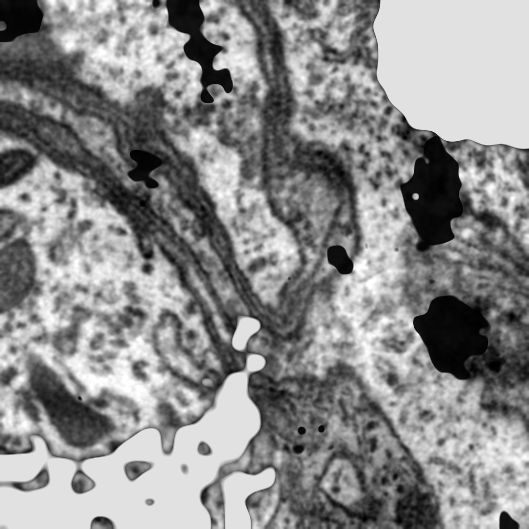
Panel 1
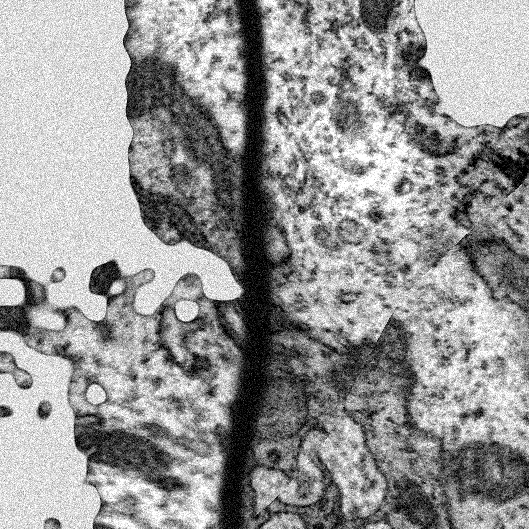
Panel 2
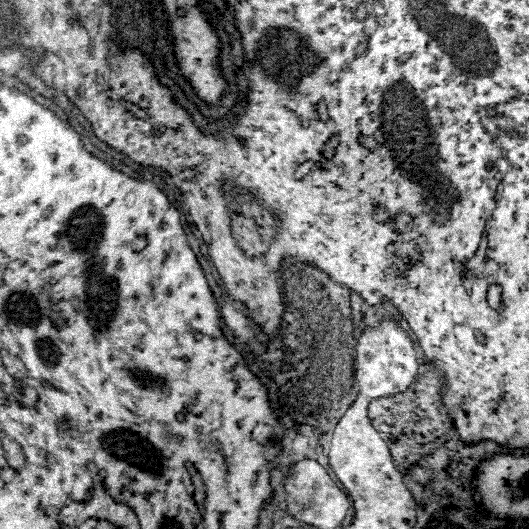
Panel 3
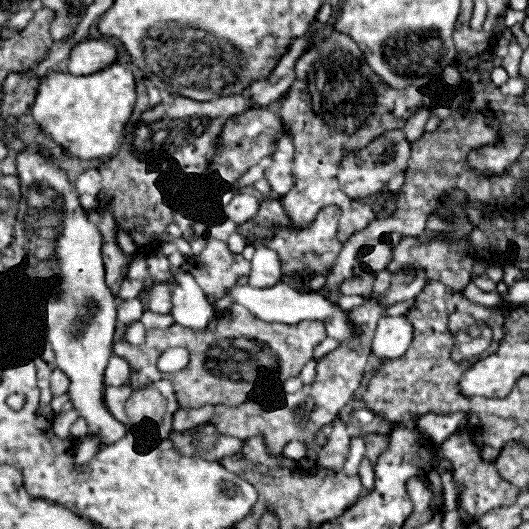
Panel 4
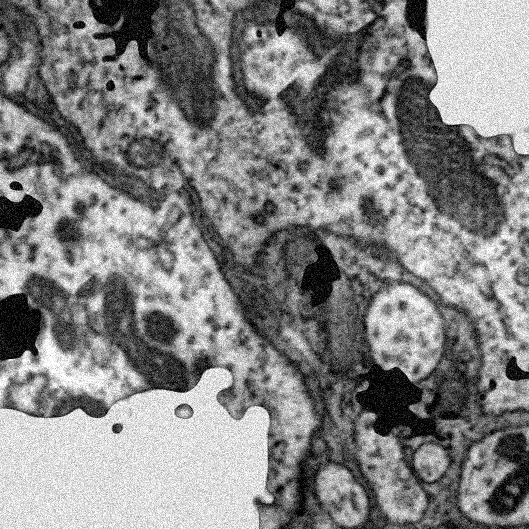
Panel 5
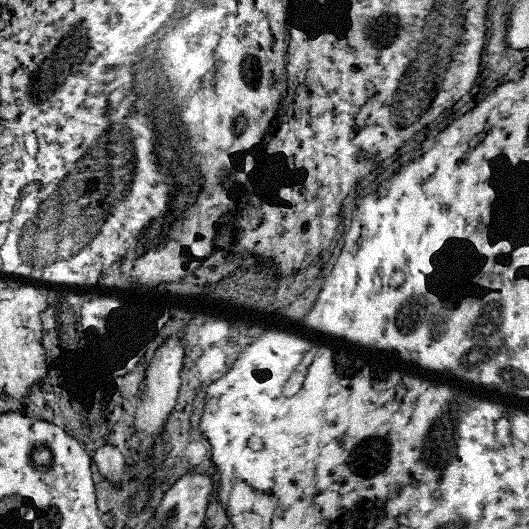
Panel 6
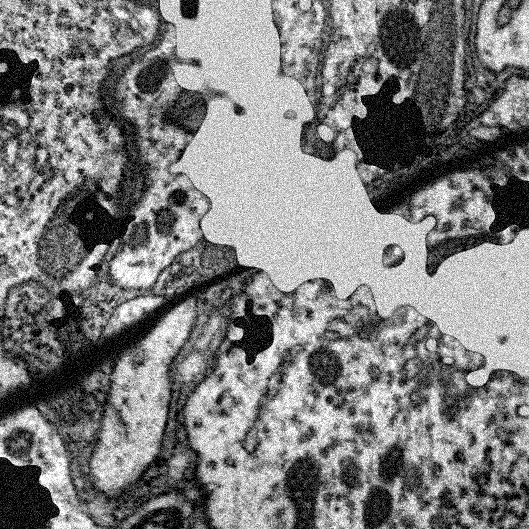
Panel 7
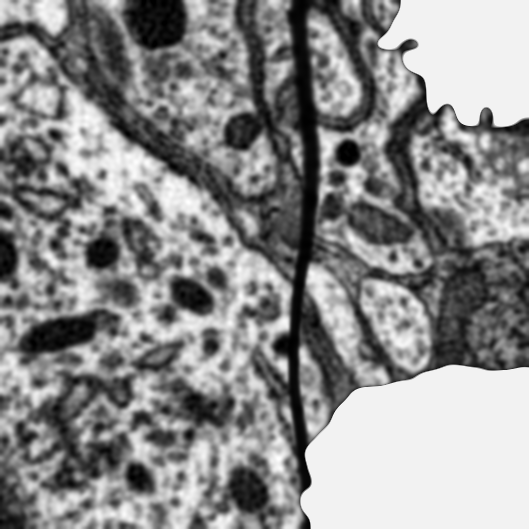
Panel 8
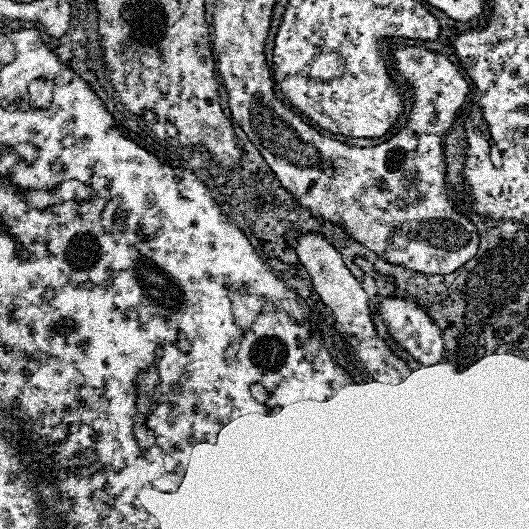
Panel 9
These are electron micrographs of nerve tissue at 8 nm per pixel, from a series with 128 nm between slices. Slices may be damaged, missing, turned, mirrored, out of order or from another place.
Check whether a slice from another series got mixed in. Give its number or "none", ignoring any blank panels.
4

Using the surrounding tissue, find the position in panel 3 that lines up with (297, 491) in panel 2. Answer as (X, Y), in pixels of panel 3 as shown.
(303, 507)

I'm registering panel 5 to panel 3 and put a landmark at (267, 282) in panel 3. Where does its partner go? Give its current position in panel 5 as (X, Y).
(276, 271)

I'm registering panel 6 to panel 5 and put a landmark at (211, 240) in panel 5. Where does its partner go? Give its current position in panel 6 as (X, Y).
(332, 277)

